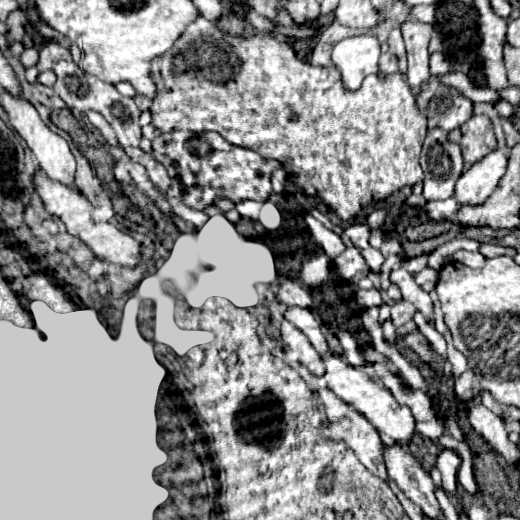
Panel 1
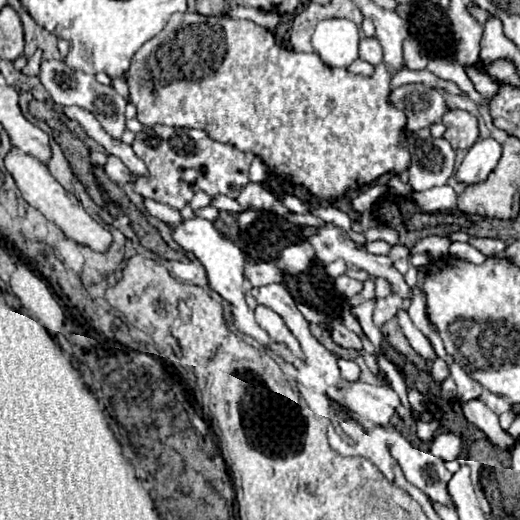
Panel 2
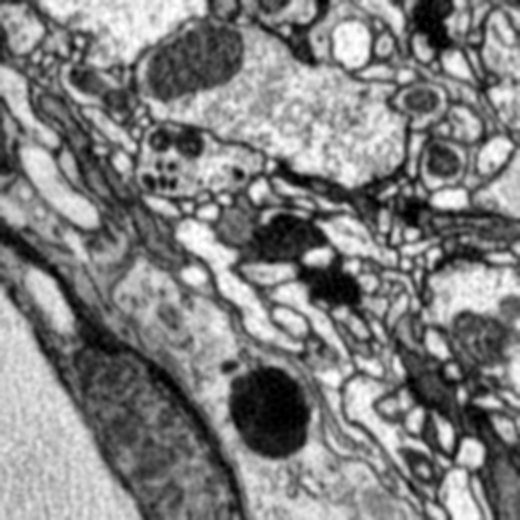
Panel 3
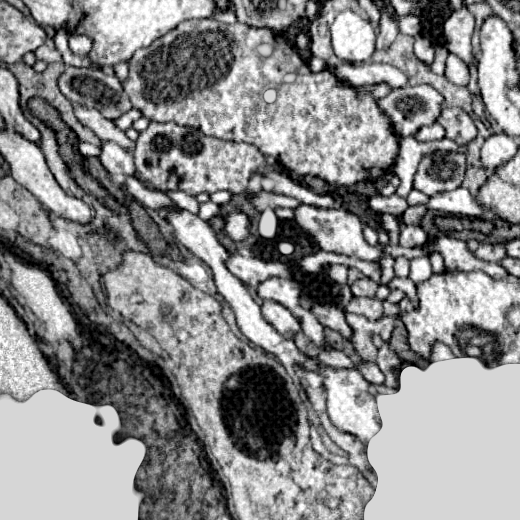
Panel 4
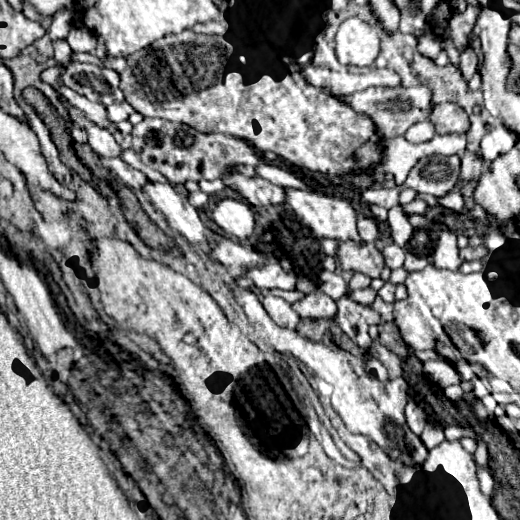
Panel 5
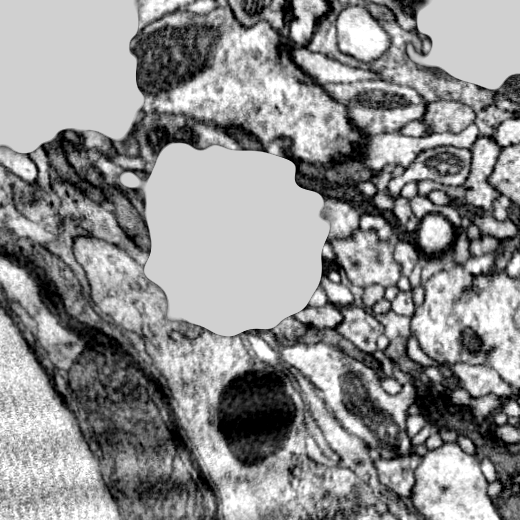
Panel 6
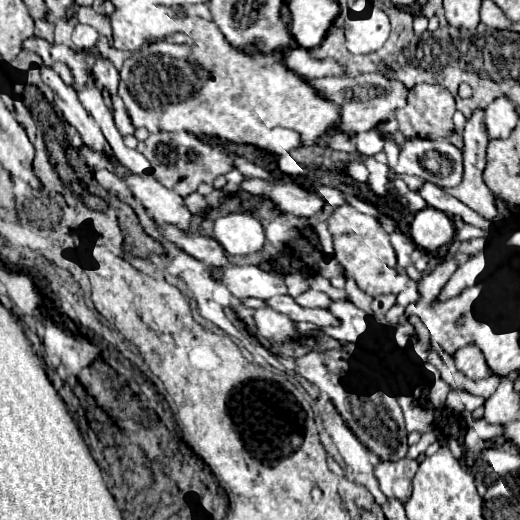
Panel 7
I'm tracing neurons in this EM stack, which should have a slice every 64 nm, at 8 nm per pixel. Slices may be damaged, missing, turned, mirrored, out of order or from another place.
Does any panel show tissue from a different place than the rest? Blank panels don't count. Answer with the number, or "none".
none

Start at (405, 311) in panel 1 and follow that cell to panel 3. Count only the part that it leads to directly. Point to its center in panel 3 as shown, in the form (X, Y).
(402, 306)

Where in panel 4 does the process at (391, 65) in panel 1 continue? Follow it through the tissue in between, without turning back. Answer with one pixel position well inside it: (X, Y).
(389, 29)

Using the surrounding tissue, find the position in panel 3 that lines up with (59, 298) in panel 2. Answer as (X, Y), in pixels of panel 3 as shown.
(73, 299)

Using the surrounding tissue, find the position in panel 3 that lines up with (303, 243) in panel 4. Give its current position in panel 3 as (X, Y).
(310, 239)

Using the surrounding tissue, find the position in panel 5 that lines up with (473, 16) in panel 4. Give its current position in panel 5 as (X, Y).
(477, 13)

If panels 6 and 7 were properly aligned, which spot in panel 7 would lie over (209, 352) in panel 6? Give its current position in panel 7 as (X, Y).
(205, 356)

